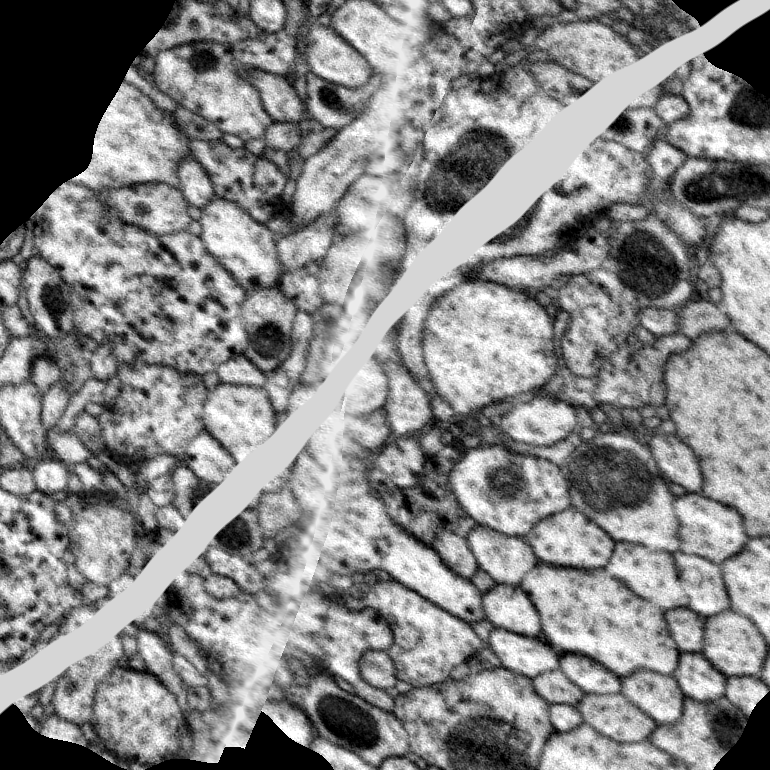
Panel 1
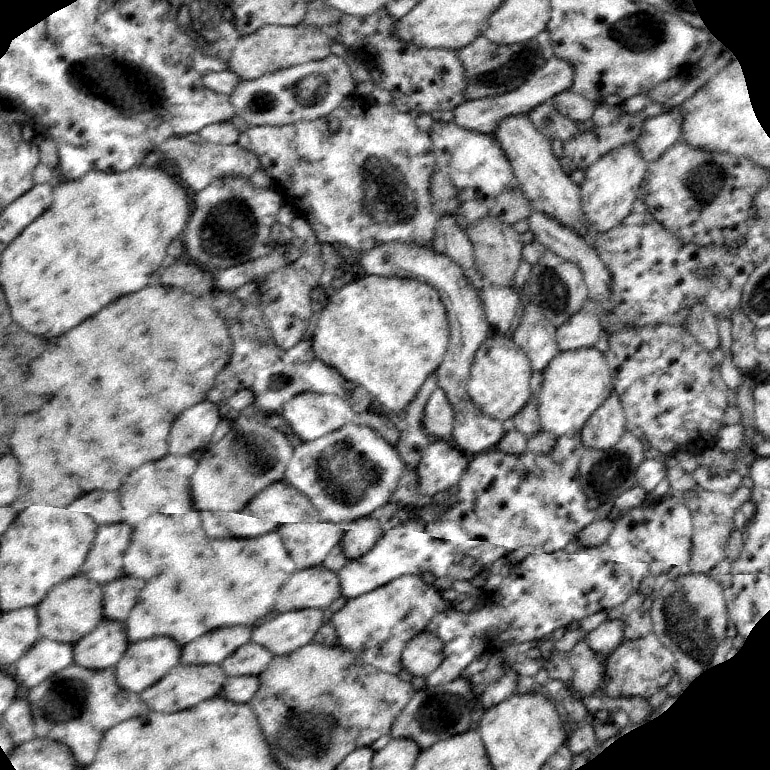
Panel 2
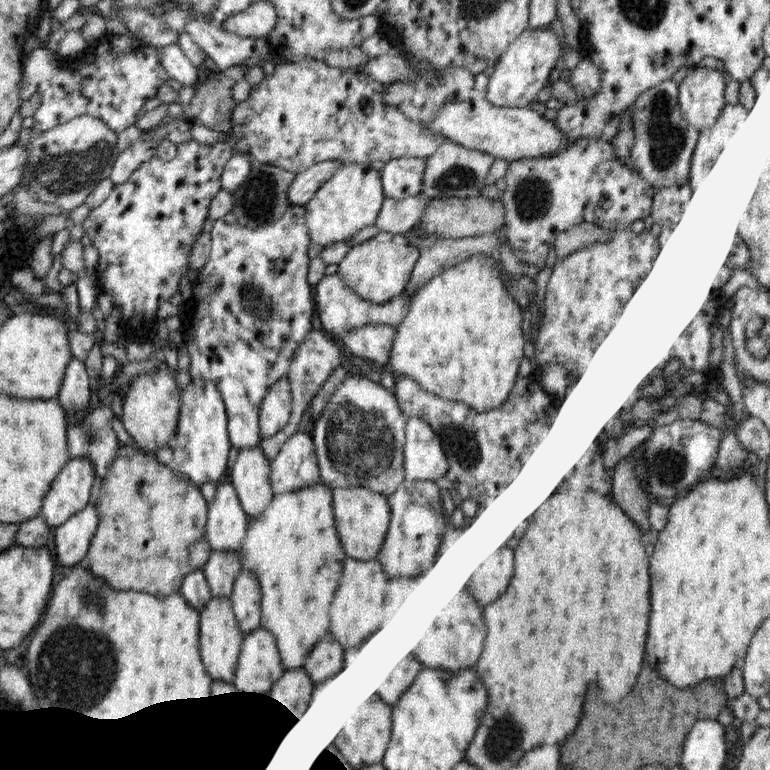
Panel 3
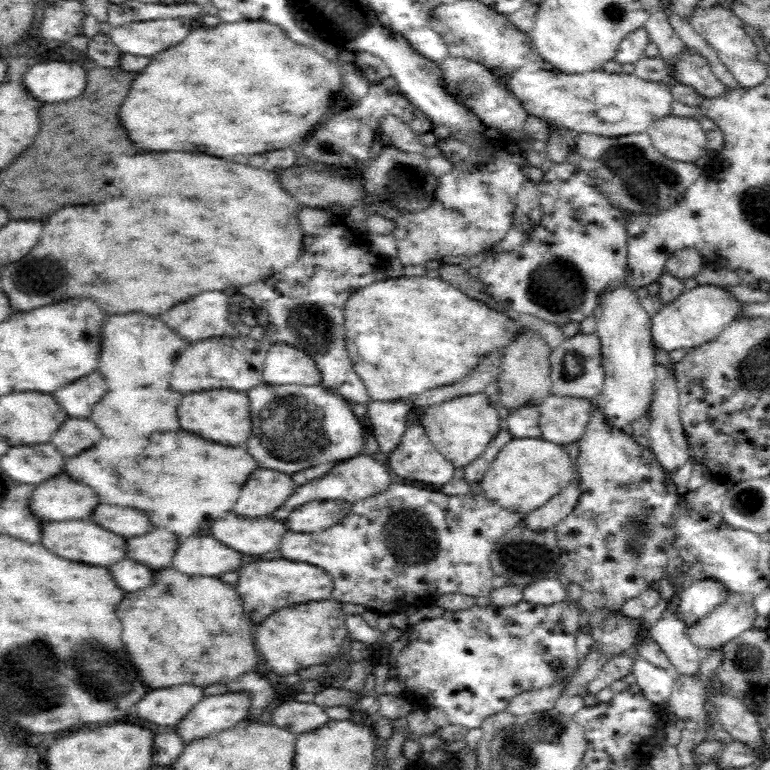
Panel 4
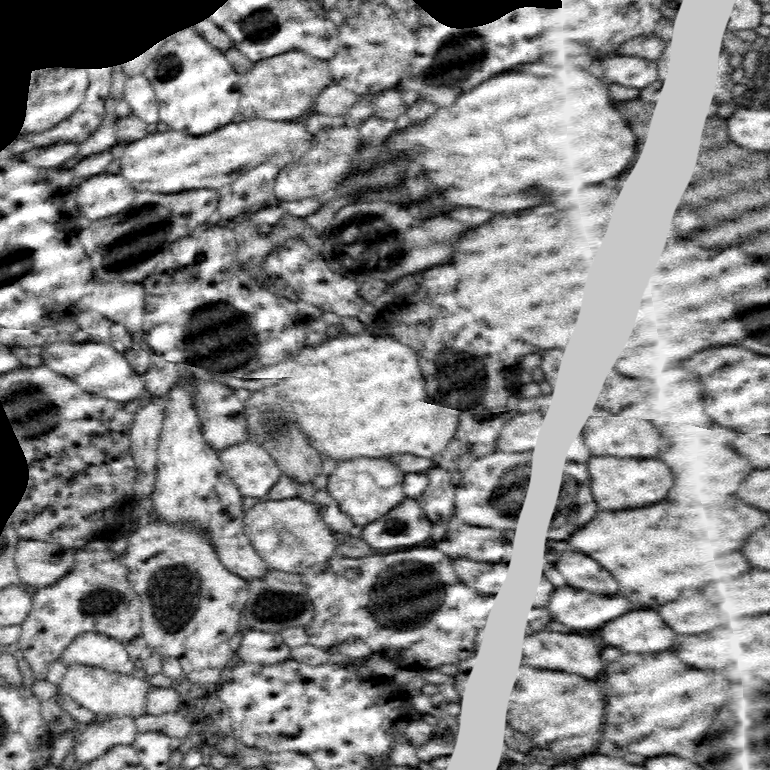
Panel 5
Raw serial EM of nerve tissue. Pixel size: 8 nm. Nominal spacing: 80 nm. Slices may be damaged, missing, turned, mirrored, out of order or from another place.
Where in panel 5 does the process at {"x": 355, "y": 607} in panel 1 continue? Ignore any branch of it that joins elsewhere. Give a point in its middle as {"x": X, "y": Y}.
{"x": 558, "y": 652}

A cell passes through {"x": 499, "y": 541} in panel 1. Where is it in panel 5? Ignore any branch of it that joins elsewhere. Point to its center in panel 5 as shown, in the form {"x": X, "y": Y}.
{"x": 581, "y": 573}

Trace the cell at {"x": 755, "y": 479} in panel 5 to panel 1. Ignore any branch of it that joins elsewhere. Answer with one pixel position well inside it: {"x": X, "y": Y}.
{"x": 687, "y": 627}

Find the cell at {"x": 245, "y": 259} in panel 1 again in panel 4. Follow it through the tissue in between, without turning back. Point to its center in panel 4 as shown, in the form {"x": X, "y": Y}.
{"x": 698, "y": 316}

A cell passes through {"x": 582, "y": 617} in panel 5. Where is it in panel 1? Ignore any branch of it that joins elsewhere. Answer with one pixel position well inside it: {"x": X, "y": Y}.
{"x": 508, "y": 608}

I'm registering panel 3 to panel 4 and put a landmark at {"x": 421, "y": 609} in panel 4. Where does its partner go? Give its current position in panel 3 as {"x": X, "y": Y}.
{"x": 190, "y": 284}

